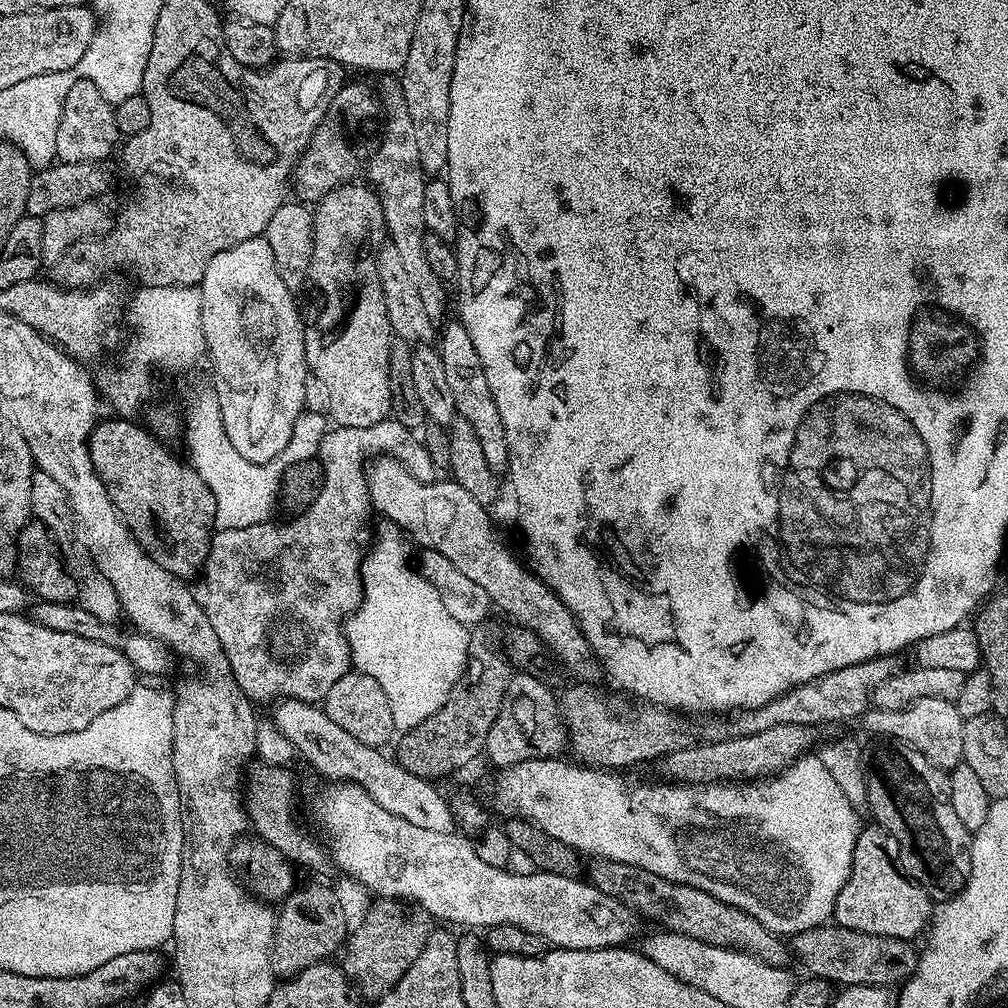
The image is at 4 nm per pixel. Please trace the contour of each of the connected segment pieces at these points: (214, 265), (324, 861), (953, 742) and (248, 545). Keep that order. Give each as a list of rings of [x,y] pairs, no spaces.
[[[255,236],[246,242],[238,242],[230,246],[230,250],[222,250],[222,254],[214,254],[210,258],[210,266],[206,266],[206,274],[200,279],[198,285],[202,294],[202,334],[204,335],[204,346],[206,349],[206,360],[212,363],[212,384],[214,395],[220,407],[222,426],[226,430],[226,438],[242,458],[246,458],[255,464],[269,464],[272,460],[279,460],[286,446],[290,442],[290,434],[298,431],[296,419],[305,411],[304,397],[306,378],[310,375],[308,363],[306,362],[306,350],[304,349],[304,322],[301,309],[296,308],[297,297],[282,282],[282,274],[278,274],[278,262],[274,262],[274,250],[270,250],[270,242],[263,236]]]
[[[257,763],[255,767],[246,776],[246,811],[251,831],[256,831],[253,833],[259,839],[274,846],[297,869],[309,868],[312,872],[320,872],[324,867],[329,867],[330,853],[327,847],[292,817],[296,812],[296,780],[288,773],[289,769],[262,763]]]
[[[924,698],[914,702],[909,708],[903,710],[878,710],[872,708],[864,713],[862,725],[876,738],[900,740],[909,744],[918,754],[926,758],[935,768],[951,770],[963,761],[962,730],[964,729],[962,714],[958,714],[955,703],[951,700],[938,698]]]
[[[393,418],[365,428],[341,428],[336,426],[331,430],[333,432],[326,433],[320,440],[318,459],[324,468],[324,481],[320,487],[318,498],[313,504],[303,514],[297,515],[293,519],[296,520],[293,524],[284,524],[281,528],[274,524],[274,521],[267,520],[250,526],[242,526],[241,528],[219,529],[212,537],[212,545],[202,569],[202,581],[204,580],[202,603],[206,618],[210,618],[210,626],[214,626],[214,634],[218,634],[218,642],[222,642],[222,650],[230,662],[230,670],[233,678],[236,679],[236,684],[244,691],[245,696],[256,702],[272,699],[272,701],[275,701],[277,698],[283,698],[286,700],[301,700],[307,704],[316,704],[323,701],[324,695],[330,690],[330,686],[334,686],[334,682],[338,682],[338,678],[344,677],[346,673],[351,671],[352,655],[349,652],[349,642],[345,637],[343,625],[346,617],[356,611],[356,607],[360,605],[360,599],[364,596],[364,583],[360,581],[360,574],[366,549],[370,544],[370,539],[368,540],[368,515],[373,515],[374,512],[372,499],[368,496],[366,461],[369,458],[385,454],[398,454],[399,459],[414,469],[416,476],[420,480],[431,482],[437,479],[438,476],[438,469],[434,466],[434,462],[430,462],[430,454],[426,454],[423,446],[416,445],[415,448],[412,444],[404,444],[404,440],[414,436],[413,429],[407,428]]]

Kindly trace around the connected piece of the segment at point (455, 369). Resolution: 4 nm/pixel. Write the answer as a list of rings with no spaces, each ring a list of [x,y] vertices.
[[[459,322],[447,324],[443,325],[445,328],[441,332],[439,329],[438,351],[456,403],[456,415],[459,419],[470,422],[474,434],[478,434],[478,442],[482,446],[486,462],[497,474],[507,473],[510,450],[506,442],[506,430],[498,414],[498,405],[494,403],[494,394],[490,394],[490,382],[486,382],[486,370],[482,370],[482,358],[478,358],[478,350],[474,350],[474,342],[470,342],[470,334],[466,334],[464,324]]]

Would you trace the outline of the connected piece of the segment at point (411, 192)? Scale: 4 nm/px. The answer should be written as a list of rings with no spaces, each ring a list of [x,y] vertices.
[[[388,74],[381,80],[384,81],[378,85],[379,107],[382,109],[383,118],[385,116],[388,121],[384,124],[384,137],[381,138],[380,145],[368,164],[367,179],[374,185],[380,198],[387,239],[398,250],[398,258],[402,258],[410,279],[414,281],[426,314],[433,322],[440,322],[445,319],[443,316],[448,308],[448,296],[444,293],[445,281],[439,280],[434,270],[430,270],[430,262],[426,262],[426,229],[422,218],[422,194],[426,173],[418,158],[418,138],[414,138],[414,122],[410,122],[410,110],[406,110],[406,98],[399,79]]]

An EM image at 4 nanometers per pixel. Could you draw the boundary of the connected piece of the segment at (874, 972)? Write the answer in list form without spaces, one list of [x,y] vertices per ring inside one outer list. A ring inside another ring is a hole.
[[[821,926],[800,932],[791,937],[790,948],[809,968],[813,977],[820,977],[836,986],[857,984],[892,988],[903,985],[916,975],[920,965],[917,945],[910,940],[866,934],[839,926]]]

